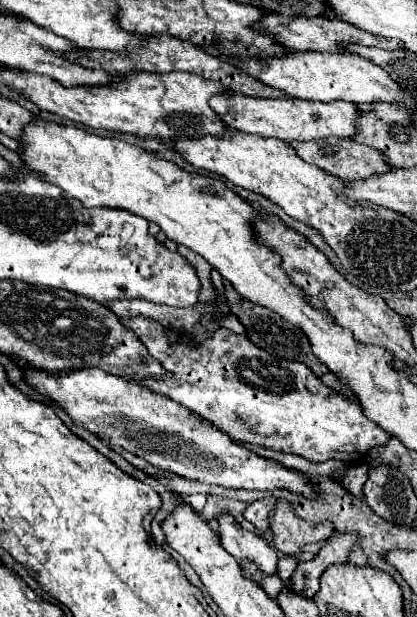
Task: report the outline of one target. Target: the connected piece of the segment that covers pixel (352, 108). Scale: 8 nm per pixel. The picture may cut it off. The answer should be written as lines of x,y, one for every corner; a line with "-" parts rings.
240,93
216,95
210,99
210,107
222,117
222,121
236,131
256,133
260,137
276,137
282,141
320,141
320,139
354,139
358,107
348,101
302,101
302,99
254,99

